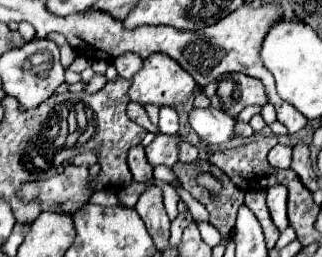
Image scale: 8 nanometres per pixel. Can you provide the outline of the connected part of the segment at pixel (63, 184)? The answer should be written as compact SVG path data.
M69 165L63 173L35 183L35 185L23 185L23 189L19 191L19 195L23 195L25 201L29 199L39 199L41 201L41 211L53 211L53 207L57 203L63 205L65 213L75 213L87 199L89 199L89 191L87 191L87 167L75 167Z

